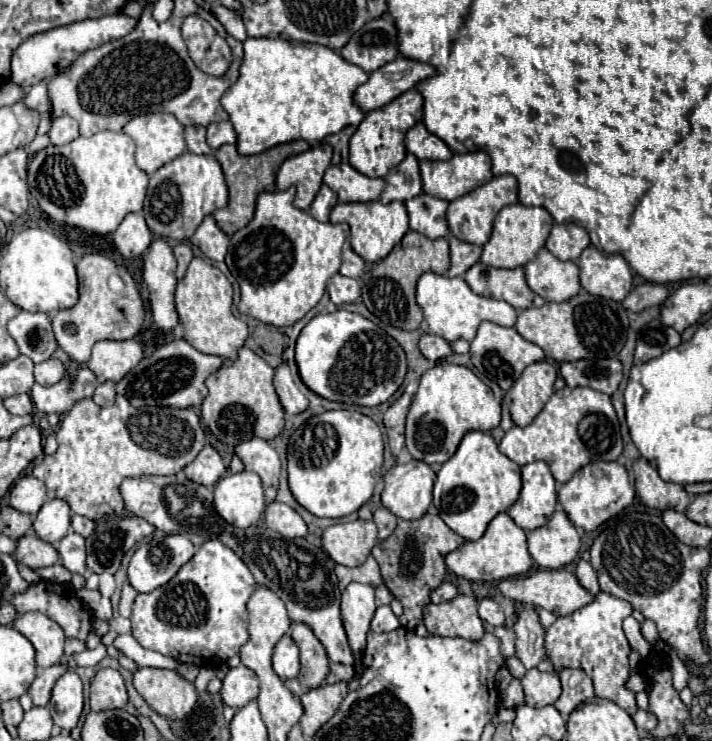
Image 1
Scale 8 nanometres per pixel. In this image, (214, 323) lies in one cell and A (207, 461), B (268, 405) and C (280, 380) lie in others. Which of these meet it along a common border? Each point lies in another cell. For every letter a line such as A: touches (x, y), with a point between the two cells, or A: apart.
A: apart
B: touches (236, 356)
C: apart

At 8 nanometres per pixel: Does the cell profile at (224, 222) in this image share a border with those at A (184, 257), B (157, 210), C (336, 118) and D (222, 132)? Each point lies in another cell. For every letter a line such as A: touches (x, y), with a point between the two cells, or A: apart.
A: apart
B: touches (225, 183)
C: touches (272, 146)
D: touches (225, 144)

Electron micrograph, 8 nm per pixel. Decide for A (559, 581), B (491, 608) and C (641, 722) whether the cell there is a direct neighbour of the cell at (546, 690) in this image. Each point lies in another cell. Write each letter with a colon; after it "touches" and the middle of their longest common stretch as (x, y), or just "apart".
A: apart
B: apart
C: apart

